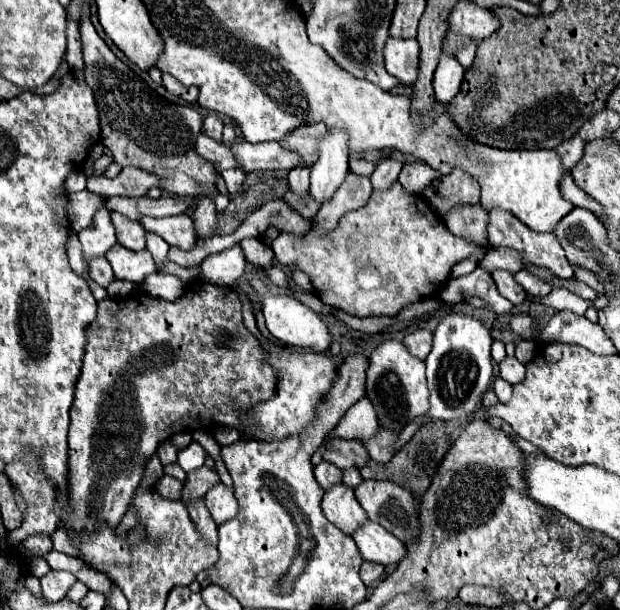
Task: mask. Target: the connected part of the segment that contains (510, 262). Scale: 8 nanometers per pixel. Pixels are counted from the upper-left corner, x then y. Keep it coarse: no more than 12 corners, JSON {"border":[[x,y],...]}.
{"border":[[490,249],[484,257],[488,273],[506,269],[518,273],[526,267],[512,249]]}

